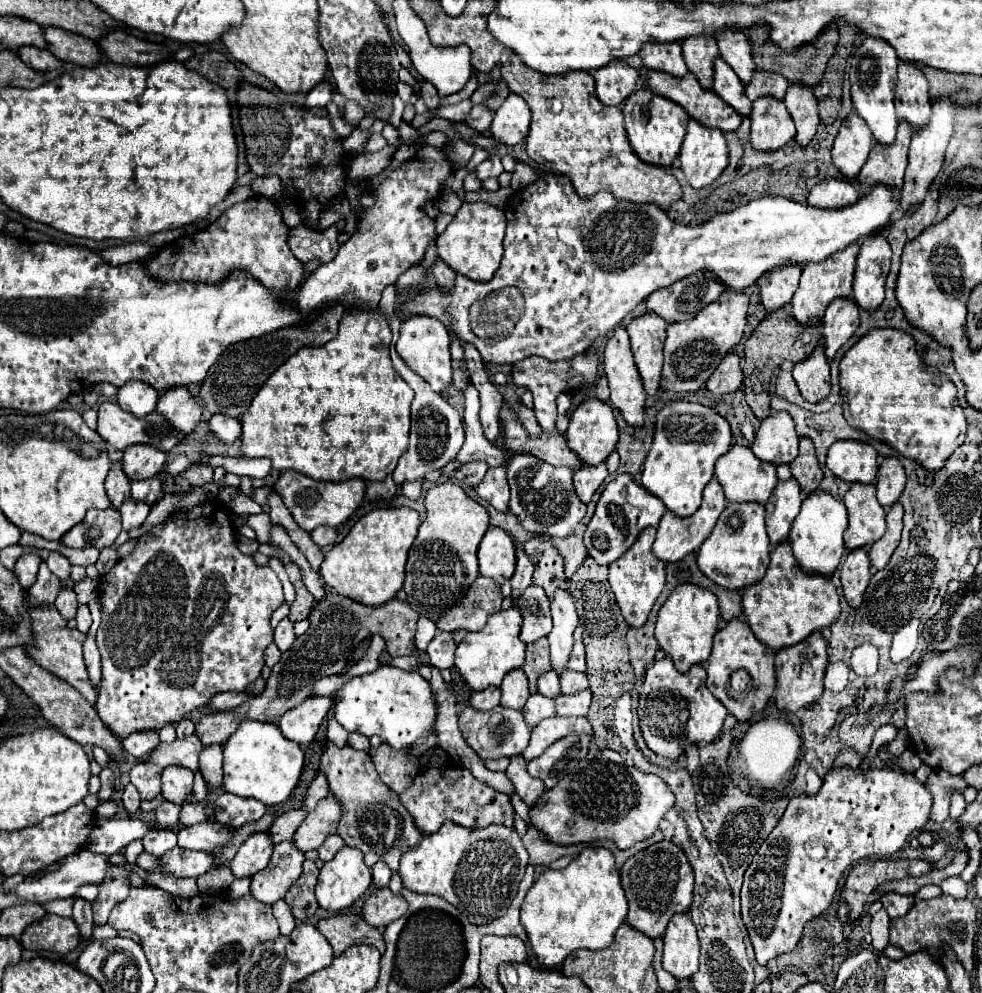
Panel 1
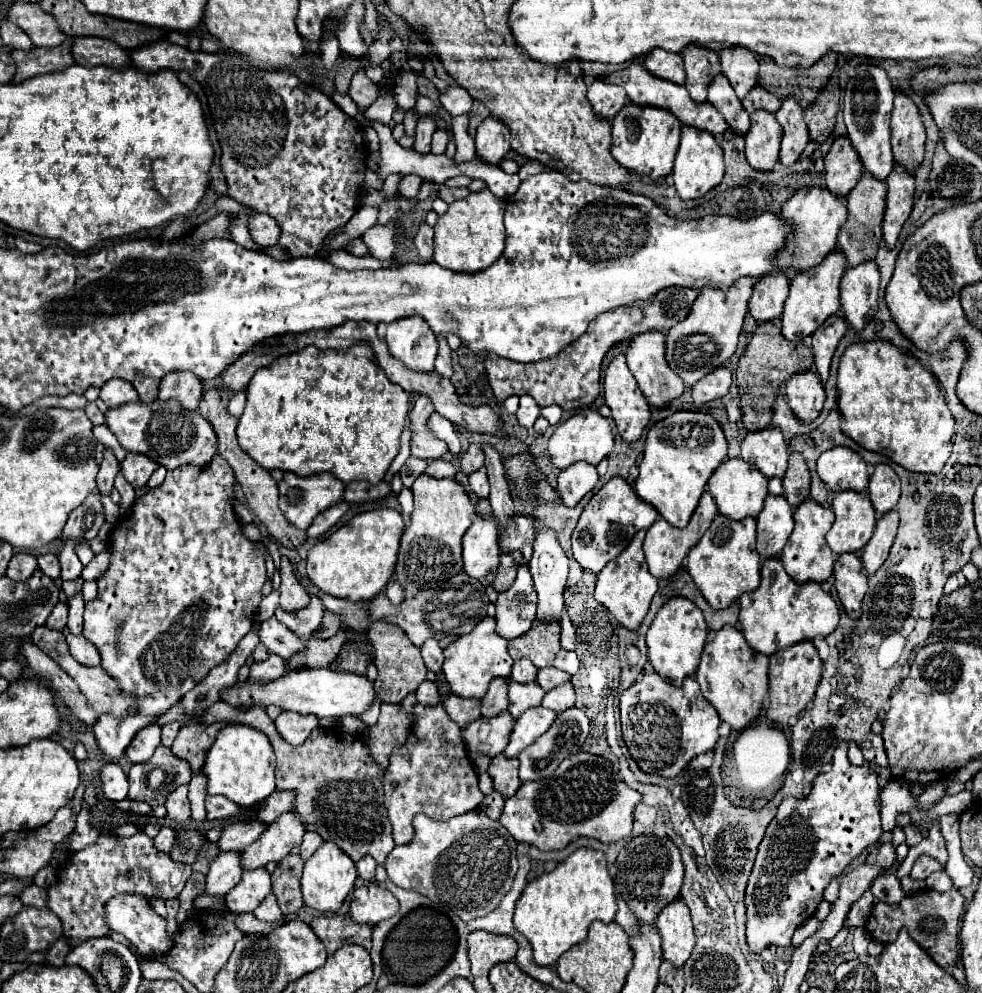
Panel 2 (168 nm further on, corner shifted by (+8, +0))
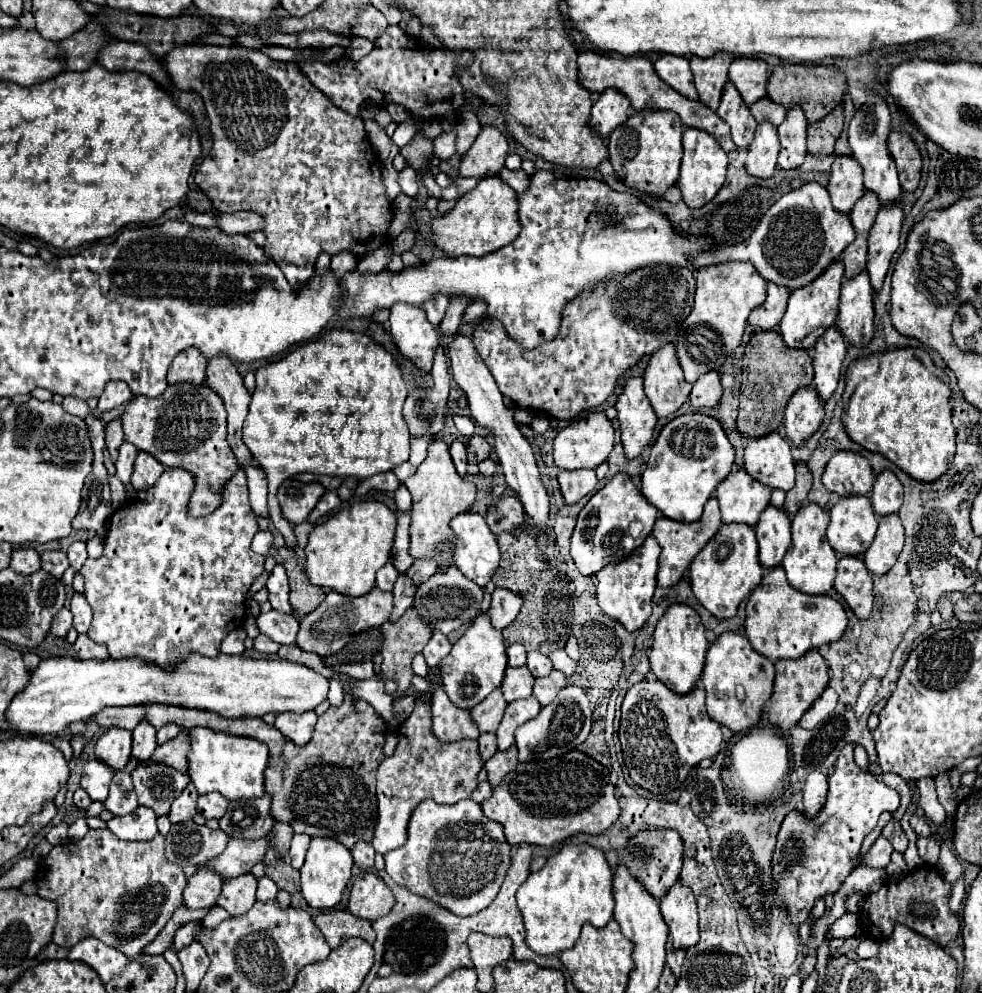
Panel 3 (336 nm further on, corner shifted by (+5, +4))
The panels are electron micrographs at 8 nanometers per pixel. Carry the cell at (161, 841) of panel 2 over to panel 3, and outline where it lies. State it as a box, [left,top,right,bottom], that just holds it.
[107,807,159,841]

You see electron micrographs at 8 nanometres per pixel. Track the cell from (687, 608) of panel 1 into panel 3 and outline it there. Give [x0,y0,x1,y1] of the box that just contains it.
[649,603,709,695]

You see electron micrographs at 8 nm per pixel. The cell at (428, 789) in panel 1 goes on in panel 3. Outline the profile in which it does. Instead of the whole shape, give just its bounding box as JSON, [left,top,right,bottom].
[373,697,483,853]

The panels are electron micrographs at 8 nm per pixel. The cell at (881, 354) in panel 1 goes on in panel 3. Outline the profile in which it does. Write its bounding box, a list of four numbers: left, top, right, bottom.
[843,349,955,481]

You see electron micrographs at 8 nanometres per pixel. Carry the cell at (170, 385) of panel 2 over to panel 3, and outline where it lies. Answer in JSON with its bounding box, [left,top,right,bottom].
[167,349,207,385]

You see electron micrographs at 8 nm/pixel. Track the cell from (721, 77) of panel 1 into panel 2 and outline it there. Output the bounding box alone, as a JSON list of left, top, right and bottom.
[708,75,750,135]

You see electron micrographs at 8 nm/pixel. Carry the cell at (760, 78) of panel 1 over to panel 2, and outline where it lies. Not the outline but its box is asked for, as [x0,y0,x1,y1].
[742,85,782,113]

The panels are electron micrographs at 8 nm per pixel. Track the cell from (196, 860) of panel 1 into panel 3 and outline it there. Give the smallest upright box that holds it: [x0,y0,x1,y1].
[35,829,187,959]

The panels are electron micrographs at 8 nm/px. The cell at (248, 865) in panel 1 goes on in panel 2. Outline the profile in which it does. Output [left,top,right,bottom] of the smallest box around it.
[202,851,242,897]

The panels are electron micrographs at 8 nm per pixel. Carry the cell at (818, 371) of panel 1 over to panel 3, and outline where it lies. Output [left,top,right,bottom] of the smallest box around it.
[785,385,823,445]

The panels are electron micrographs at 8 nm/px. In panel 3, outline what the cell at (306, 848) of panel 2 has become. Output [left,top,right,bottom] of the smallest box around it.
[291,833,311,869]

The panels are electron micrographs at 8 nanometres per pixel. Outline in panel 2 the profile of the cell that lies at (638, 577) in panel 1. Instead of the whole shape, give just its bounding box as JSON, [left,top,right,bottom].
[594,531,658,629]

